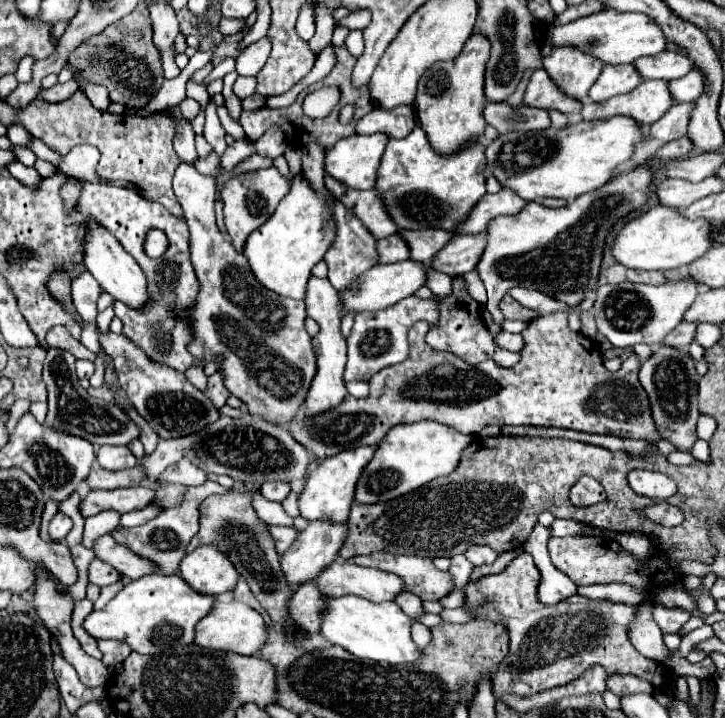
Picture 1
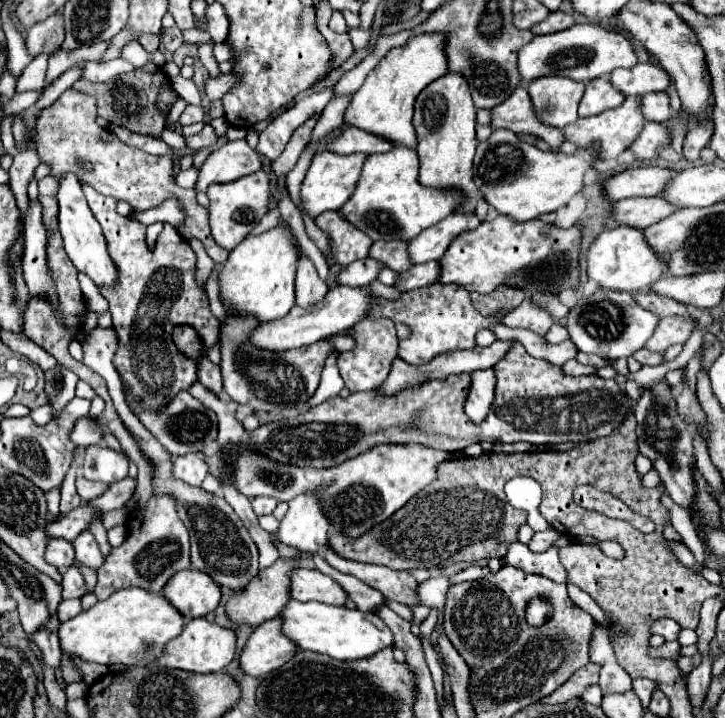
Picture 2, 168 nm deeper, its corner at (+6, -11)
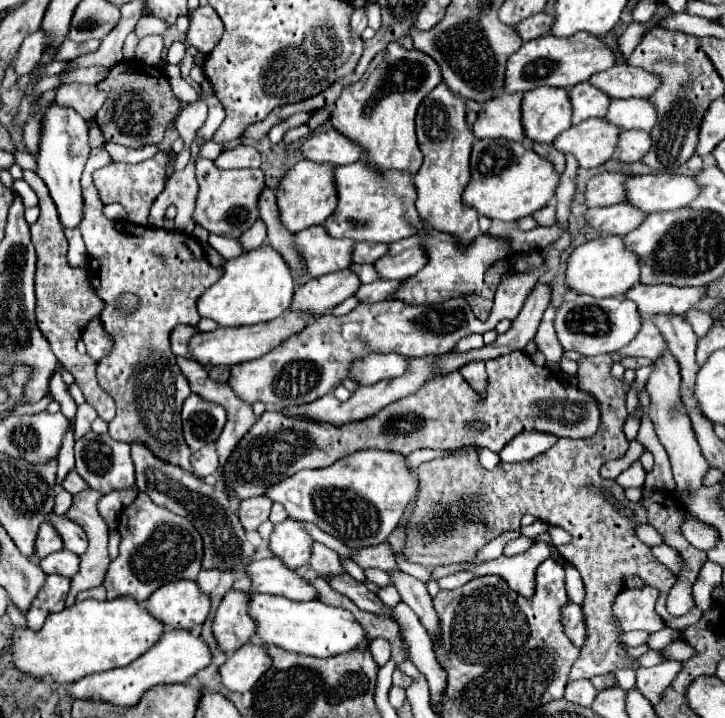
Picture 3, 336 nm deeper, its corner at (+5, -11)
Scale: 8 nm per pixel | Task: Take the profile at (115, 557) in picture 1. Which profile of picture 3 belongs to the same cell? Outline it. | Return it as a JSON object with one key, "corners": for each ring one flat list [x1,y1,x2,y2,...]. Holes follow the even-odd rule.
{"corners":[[54,511,46,517,46,521,58,531,58,535,62,537,62,543,64,543,64,549,76,553,76,555,82,555,88,547,88,539,86,539,86,533,82,531,80,525,72,523,68,517,62,517,62,515,56,515]]}

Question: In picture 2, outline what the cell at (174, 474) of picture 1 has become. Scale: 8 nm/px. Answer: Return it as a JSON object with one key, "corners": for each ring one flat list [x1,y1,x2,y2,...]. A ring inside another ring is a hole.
{"corners":[[201,453,181,455,173,463,173,479,185,481,193,487,201,487,205,475,207,475,207,467,205,467,205,461,203,461]]}

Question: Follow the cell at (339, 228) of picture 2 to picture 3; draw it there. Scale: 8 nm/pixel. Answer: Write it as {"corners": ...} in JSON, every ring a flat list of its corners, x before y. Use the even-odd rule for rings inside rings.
{"corners":[[320,225,294,235,294,249,300,253,310,277,322,277,350,267,352,245,350,239,330,239]]}

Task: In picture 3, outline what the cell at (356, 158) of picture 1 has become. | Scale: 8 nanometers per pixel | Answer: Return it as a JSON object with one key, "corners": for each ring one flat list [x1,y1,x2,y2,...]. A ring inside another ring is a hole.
{"corners":[[302,159,292,169,288,169,286,175,280,179,276,187,276,203,280,211,280,221,290,233,322,225,330,217,330,213,334,213,334,207,338,203,334,191,334,171,336,167,326,167]]}

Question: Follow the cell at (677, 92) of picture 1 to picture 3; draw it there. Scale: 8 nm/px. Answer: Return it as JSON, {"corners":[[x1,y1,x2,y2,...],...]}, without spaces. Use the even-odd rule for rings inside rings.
{"corners":[[612,99,604,119,620,129,650,131,650,127,654,127,656,111,646,99]]}

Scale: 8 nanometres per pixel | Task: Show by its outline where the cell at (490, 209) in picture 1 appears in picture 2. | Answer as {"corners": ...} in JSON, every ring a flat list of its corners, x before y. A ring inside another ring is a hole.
{"corners":[[457,211,447,219,439,221,437,225,425,229,421,235,417,235,417,239,409,241,409,257,413,263,441,259,457,235,461,235,463,231,477,229,479,225,481,219,475,213]]}

